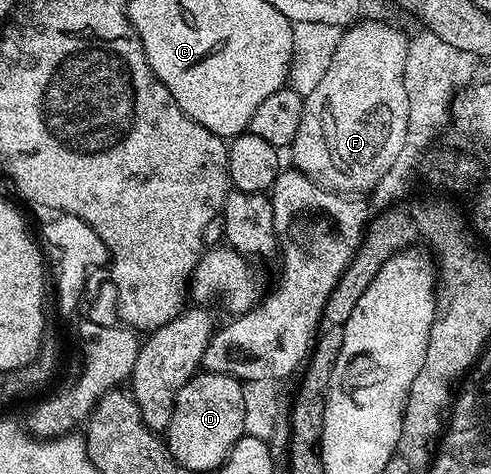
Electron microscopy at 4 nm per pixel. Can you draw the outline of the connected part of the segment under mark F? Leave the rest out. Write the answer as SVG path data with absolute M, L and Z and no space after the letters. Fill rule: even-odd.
M360 20L353 26L346 27L342 31L342 38L336 46L332 63L329 64L328 71L322 77L320 84L308 96L303 99L303 115L301 124L297 128L297 136L291 141L289 153L293 158L292 165L303 174L309 176L315 182L321 183L327 190L337 191L340 194L350 194L359 196L374 191L380 181L387 175L392 167L401 148L405 146L406 120L409 116L409 96L405 92L405 60L409 45L409 38L406 34L395 26L390 26L387 22L367 22Z

